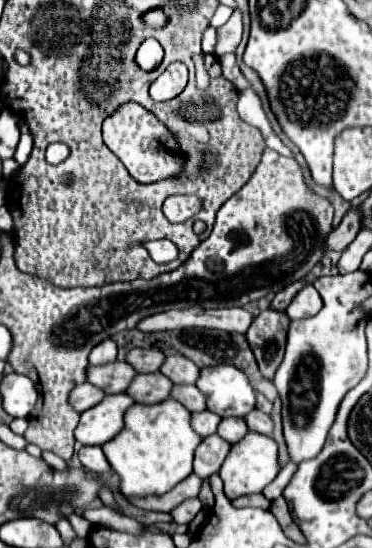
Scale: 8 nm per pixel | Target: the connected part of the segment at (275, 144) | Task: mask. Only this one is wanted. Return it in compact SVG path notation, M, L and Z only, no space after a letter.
M246 89L240 93L238 97L238 113L242 119L246 119L250 125L258 127L266 139L266 145L274 151L278 151L280 155L286 155L286 157L292 157L292 151L282 143L282 139L274 133L272 125L270 125L270 119L266 117L266 111L262 107L262 101L260 97L252 91L252 89Z

